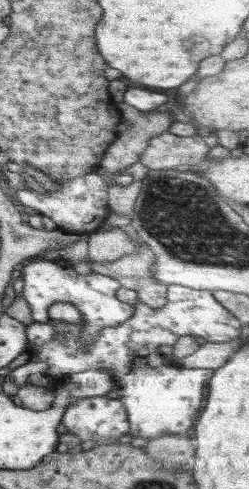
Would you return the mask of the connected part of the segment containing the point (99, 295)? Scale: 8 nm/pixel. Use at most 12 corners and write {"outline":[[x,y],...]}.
{"outline":[[23,264],[32,359],[51,341],[50,305],[74,304],[83,341],[116,327],[135,308],[116,298],[118,280],[77,275],[70,264]]}

